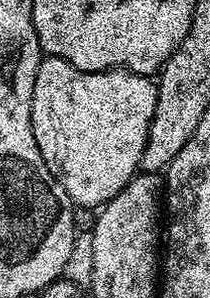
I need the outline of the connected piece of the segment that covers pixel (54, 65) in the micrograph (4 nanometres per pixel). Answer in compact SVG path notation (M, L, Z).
M43 57L40 68L36 72L36 88L32 88L32 132L36 136L40 156L44 156L44 164L48 164L50 170L56 171L58 181L62 183L64 192L68 192L68 196L74 201L75 207L95 206L95 208L101 208L105 206L128 185L132 177L139 173L144 144L148 140L148 132L156 112L157 95L158 88L155 79L145 74L120 69L88 72L87 70L77 70L72 64L65 62L63 58Z

